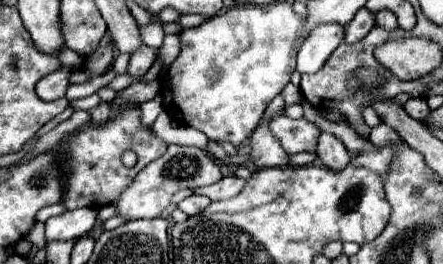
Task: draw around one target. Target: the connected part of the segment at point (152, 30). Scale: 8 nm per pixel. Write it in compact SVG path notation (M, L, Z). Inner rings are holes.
M154 17L154 23L146 25L146 27L140 27L140 33L142 33L142 39L148 47L154 47L158 49L162 45L162 39L164 39L164 31L162 31L162 21L158 17Z

